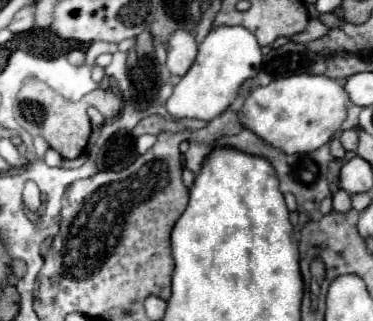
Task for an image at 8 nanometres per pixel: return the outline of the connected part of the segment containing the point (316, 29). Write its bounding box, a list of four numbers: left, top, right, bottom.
[291,18,329,42]

